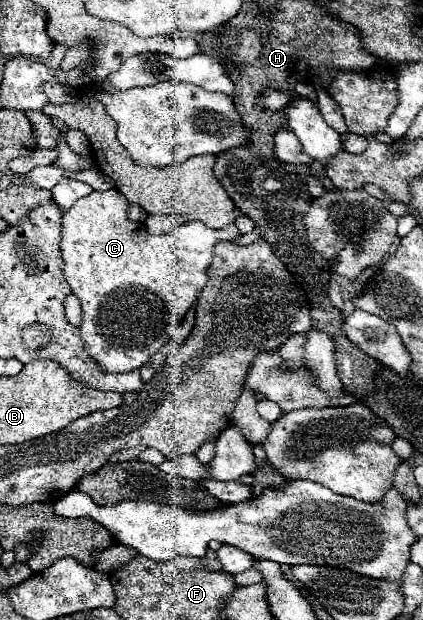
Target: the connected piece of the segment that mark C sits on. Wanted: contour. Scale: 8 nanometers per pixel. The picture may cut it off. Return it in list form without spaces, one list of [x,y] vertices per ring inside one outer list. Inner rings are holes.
[[[116,189],[92,191],[62,213],[64,229],[60,249],[66,263],[64,277],[82,303],[80,335],[84,349],[98,363],[98,369],[106,373],[126,373],[146,365],[150,357],[170,341],[172,329],[182,323],[186,311],[204,289],[206,269],[210,267],[216,241],[242,237],[234,223],[214,231],[198,221],[184,223],[166,235],[150,235],[142,223],[126,217],[128,205],[128,199]]]

